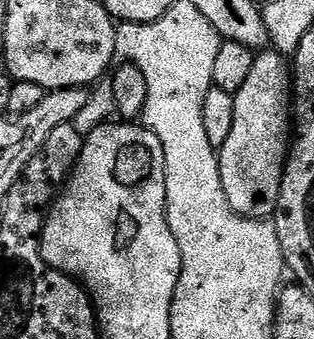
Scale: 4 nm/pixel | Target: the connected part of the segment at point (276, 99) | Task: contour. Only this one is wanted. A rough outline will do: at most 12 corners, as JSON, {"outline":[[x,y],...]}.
{"outline":[[270,48],[232,95],[228,204],[270,220],[292,141],[292,66]]}

